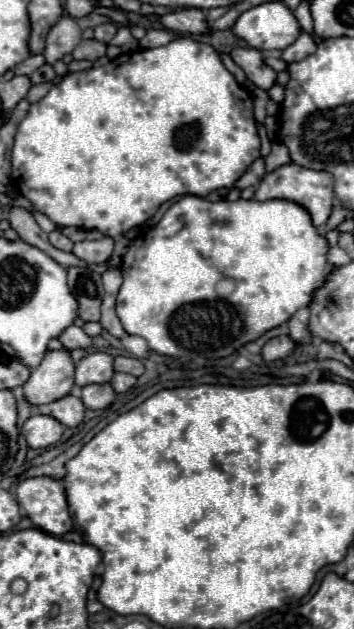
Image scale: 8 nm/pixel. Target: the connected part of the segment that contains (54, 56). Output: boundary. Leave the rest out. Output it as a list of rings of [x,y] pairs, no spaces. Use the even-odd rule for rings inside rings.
[[[64,16],[50,30],[50,36],[46,38],[46,50],[44,50],[46,64],[54,64],[56,60],[62,60],[78,46],[80,40],[82,40],[82,30],[78,28],[76,20],[70,16]]]

